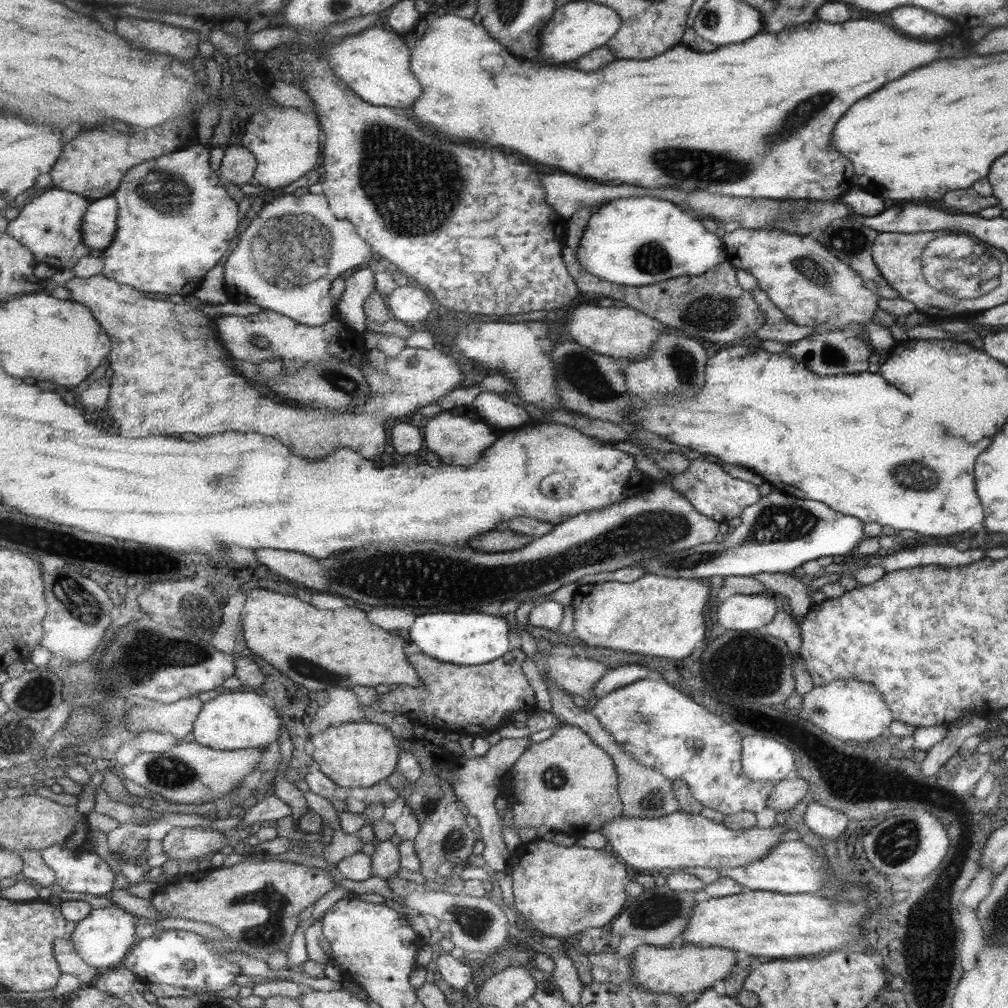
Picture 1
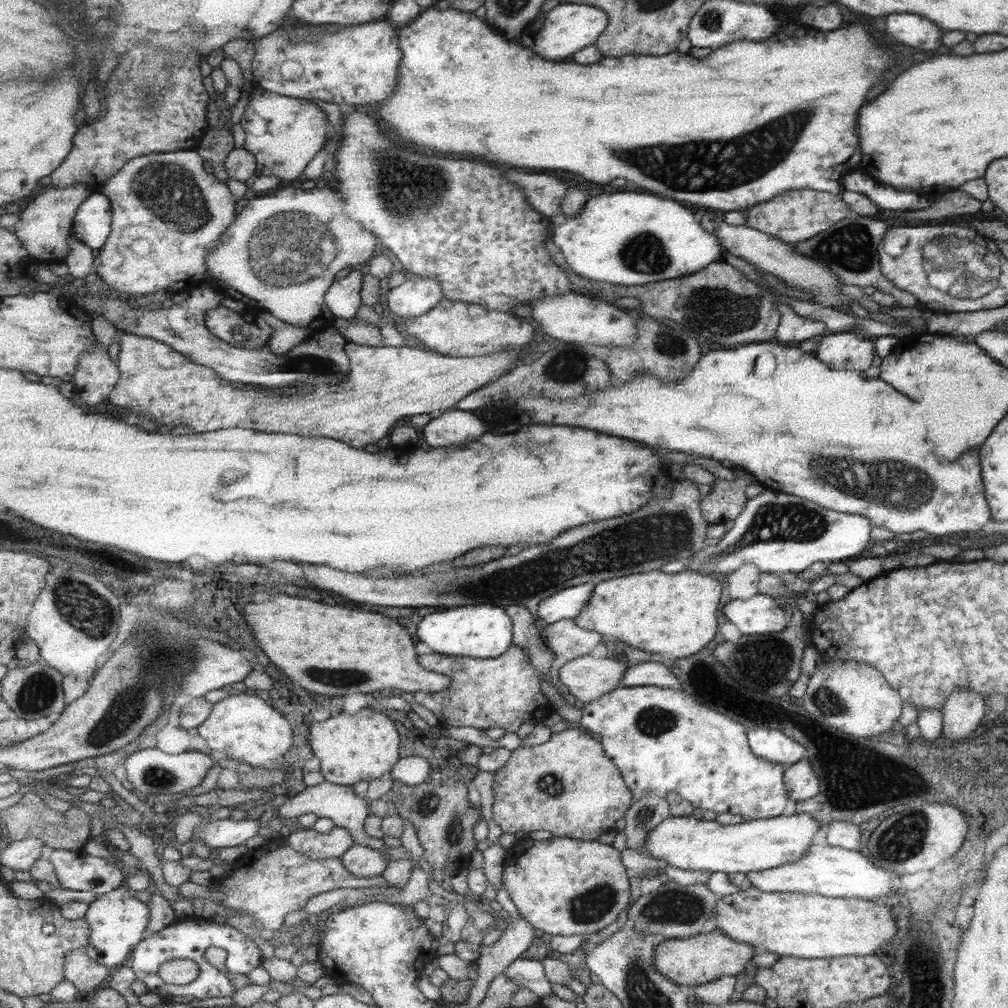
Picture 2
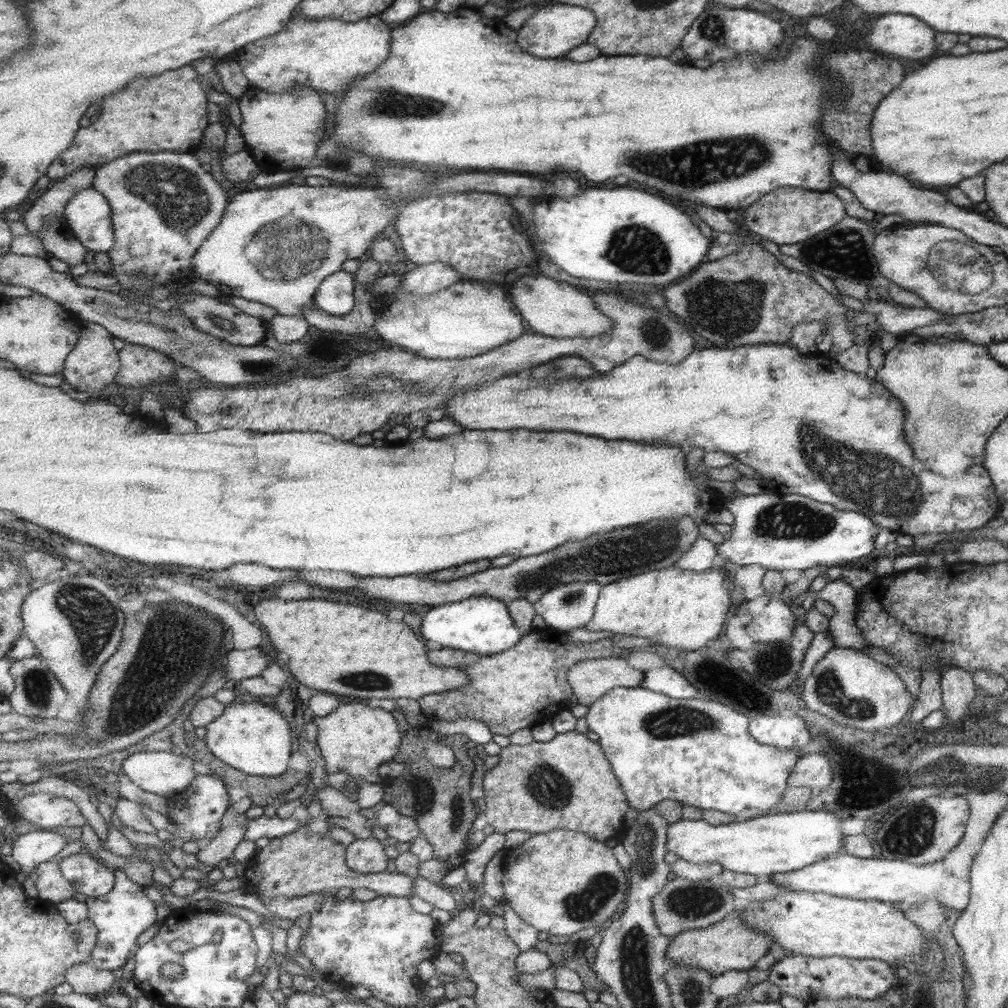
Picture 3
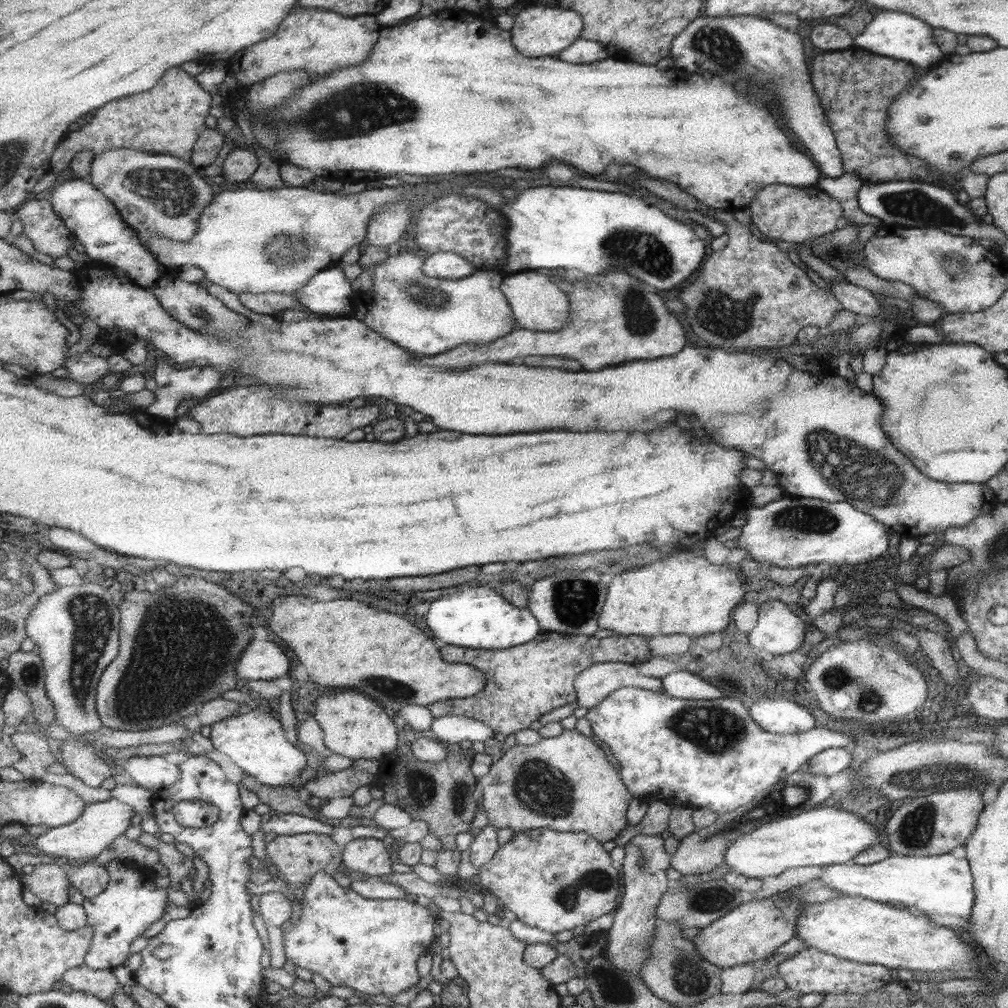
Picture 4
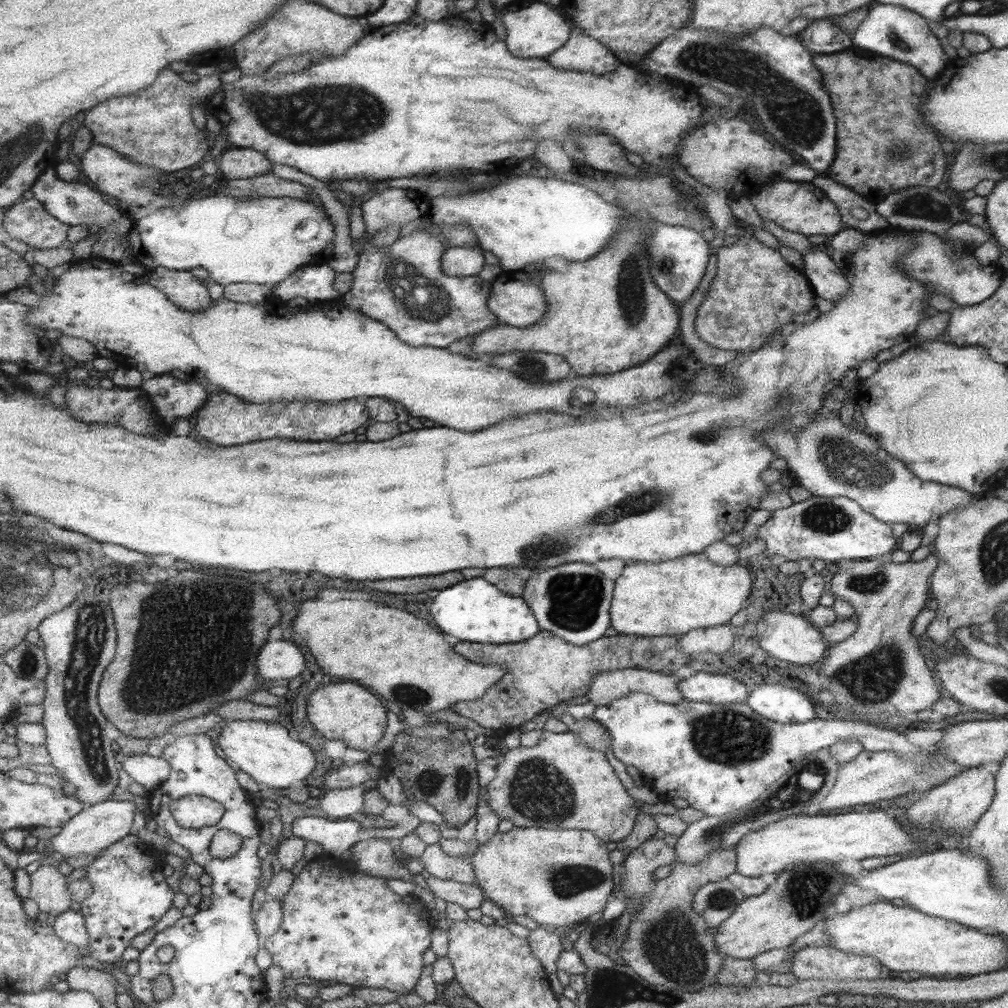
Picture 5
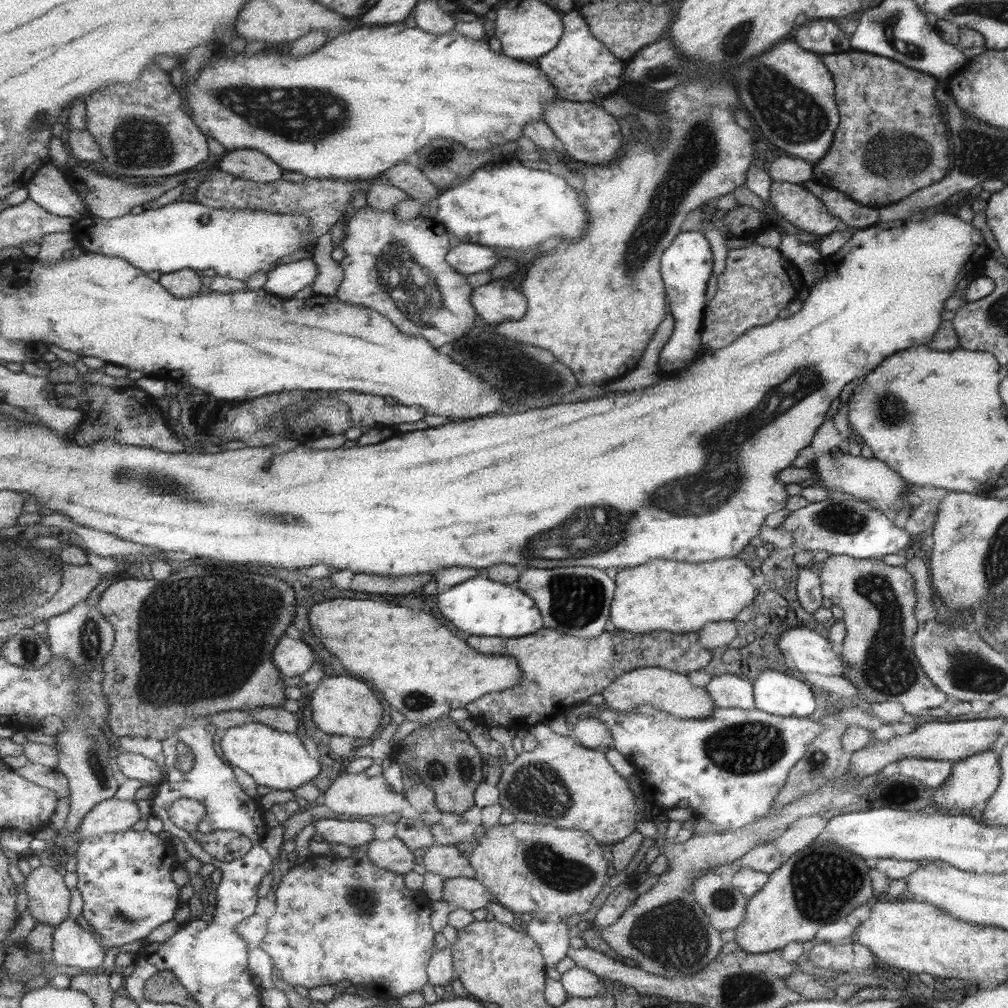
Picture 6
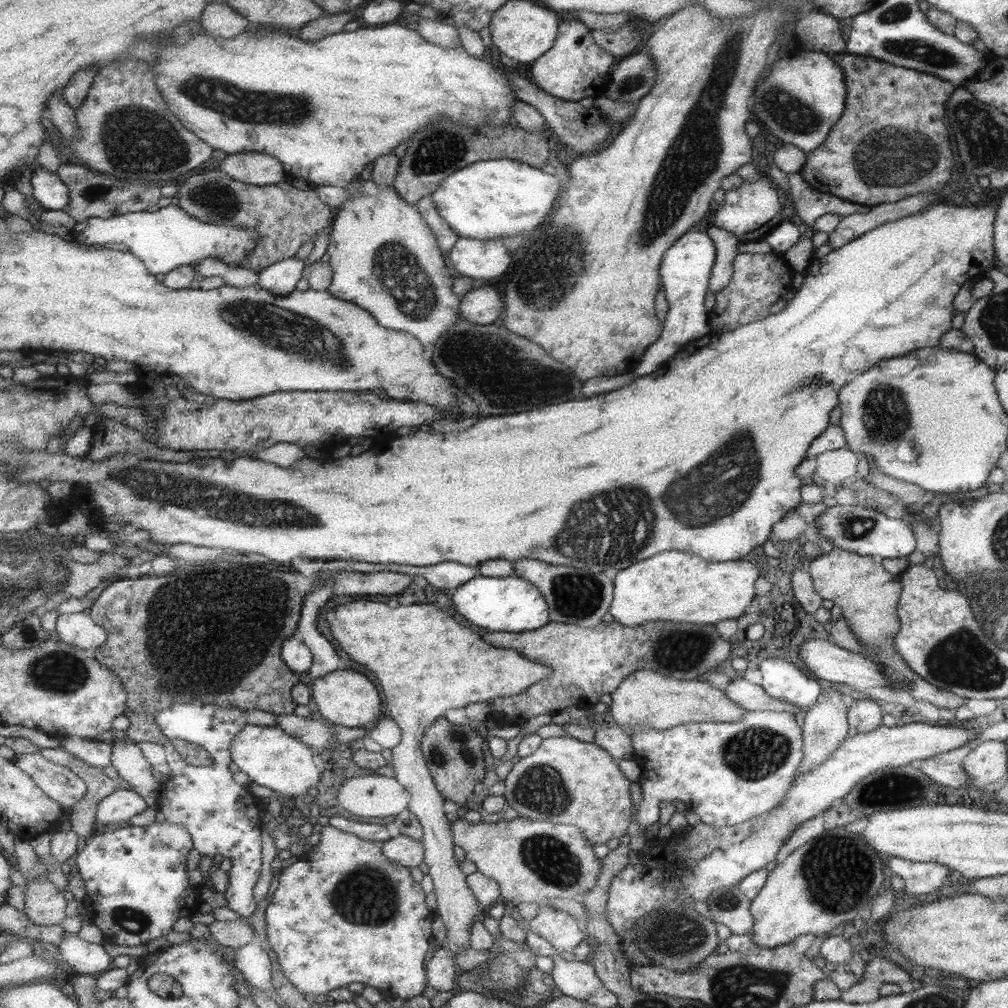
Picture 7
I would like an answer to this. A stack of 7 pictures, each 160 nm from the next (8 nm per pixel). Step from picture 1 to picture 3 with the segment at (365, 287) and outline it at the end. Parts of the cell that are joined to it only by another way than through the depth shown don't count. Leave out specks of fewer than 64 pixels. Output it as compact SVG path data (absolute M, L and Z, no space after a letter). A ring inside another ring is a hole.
M336 272L319 287L316 305L333 316L348 315L356 307L356 281L353 273Z

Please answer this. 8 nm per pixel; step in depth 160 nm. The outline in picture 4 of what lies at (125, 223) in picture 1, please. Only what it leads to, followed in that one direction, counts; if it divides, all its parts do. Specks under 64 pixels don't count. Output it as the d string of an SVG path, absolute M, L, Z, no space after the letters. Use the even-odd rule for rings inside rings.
M117 148L96 155L90 178L148 244L152 234L180 242L189 242L197 234L203 212L216 197L201 174L191 161L176 156Z

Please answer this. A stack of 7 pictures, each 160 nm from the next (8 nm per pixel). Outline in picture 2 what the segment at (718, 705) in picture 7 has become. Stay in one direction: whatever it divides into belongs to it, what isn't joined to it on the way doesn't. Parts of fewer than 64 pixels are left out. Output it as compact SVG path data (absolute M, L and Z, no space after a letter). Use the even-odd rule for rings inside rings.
M580 656L558 669L558 678L567 692L583 703L599 699L617 687L628 667L625 662L608 658Z

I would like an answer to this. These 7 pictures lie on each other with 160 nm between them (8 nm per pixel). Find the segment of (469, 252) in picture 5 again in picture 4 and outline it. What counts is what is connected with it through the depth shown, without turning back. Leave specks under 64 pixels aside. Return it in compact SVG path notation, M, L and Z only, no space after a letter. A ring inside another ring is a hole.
M440 252L427 256L423 269L427 276L445 280L461 280L477 271L471 262L455 252Z

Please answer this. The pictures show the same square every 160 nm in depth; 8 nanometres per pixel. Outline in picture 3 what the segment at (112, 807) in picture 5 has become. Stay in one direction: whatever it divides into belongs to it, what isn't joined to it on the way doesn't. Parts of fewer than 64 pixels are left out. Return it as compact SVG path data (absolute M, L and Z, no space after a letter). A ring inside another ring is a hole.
M31 831L19 837L12 849L12 857L21 865L22 872L28 876L44 862L54 860L68 840L58 832Z

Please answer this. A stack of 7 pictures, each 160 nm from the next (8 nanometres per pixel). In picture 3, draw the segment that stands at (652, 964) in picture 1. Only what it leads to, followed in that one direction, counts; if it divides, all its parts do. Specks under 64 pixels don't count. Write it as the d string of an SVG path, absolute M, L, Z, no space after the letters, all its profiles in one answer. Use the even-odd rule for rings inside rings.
M740 915L731 919L722 919L705 928L687 929L676 934L668 942L666 960L668 965L683 965L687 968L701 968L711 977L721 975L729 970L747 971L755 966L757 960L768 953L772 940L763 932L749 928L740 920Z

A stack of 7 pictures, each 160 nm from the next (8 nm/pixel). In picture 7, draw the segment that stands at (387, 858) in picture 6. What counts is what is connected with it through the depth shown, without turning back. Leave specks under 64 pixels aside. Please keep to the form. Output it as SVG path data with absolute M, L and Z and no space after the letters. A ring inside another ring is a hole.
M399 834L383 843L384 855L392 862L403 864L407 868L423 864L426 849L423 841L415 840L411 836Z

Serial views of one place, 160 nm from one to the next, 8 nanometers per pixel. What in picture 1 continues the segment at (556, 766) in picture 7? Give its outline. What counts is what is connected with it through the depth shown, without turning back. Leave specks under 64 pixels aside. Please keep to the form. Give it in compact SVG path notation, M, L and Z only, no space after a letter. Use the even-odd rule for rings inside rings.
M564 724L554 729L553 734L538 743L529 744L517 757L517 761L506 774L503 785L510 786L513 803L506 810L512 812L513 824L537 828L544 824L555 833L581 838L586 832L597 832L606 820L622 814L623 803L617 789L616 764L584 730Z

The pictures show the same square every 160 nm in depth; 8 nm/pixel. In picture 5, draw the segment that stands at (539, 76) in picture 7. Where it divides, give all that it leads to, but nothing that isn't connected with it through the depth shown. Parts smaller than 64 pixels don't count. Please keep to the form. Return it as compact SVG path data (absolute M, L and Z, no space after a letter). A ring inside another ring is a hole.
M569 19L566 20L572 26L571 34L562 48L545 58L550 65L563 70L583 70L591 74L605 74L620 64L606 46L585 36L578 26L574 26Z

